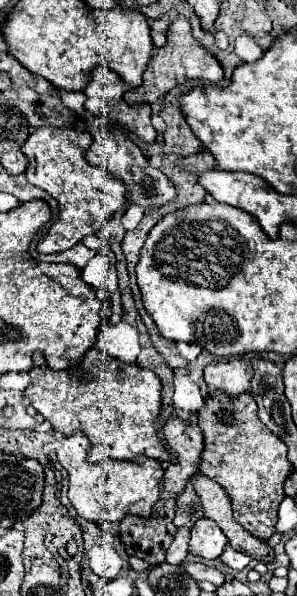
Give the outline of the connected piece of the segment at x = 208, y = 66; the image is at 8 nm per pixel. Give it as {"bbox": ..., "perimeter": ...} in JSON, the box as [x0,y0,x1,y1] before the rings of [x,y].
{"bbox":[123,17,223,105],"perimeter":[[[177,17],[169,29],[167,29],[167,41],[163,47],[155,49],[151,55],[151,61],[143,73],[143,83],[135,89],[129,89],[123,99],[129,105],[141,105],[141,103],[153,103],[161,99],[167,91],[171,91],[179,81],[187,79],[201,79],[201,81],[221,81],[223,69],[219,61],[203,47],[199,41],[191,35],[191,25],[185,17]]]}

